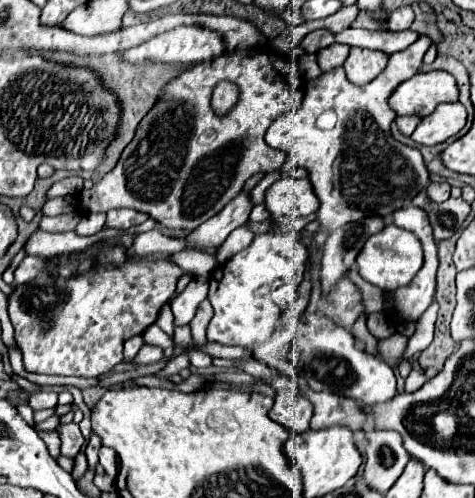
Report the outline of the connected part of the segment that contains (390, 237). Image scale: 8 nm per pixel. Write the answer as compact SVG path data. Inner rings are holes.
M389 224L385 226L379 234L371 236L363 250L357 254L357 272L361 274L363 280L379 286L381 290L395 290L395 288L401 288L401 286L407 286L415 274L419 272L421 264L423 264L423 250L421 250L421 242L419 238L415 238L413 232L409 230L403 230L395 224Z

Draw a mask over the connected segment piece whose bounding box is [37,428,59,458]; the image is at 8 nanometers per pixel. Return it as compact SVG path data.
M57 428L55 430L37 430L39 436L43 436L47 448L49 448L49 454L53 458L59 456L59 434L57 434Z

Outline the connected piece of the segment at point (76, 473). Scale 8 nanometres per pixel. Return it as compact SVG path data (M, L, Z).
M79 454L79 456L75 456L75 466L73 466L71 476L79 482L85 472L87 472L87 458L85 458L85 454Z

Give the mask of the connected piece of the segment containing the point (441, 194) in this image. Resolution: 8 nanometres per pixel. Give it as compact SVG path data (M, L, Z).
M431 182L429 188L427 188L427 196L433 200L433 202L443 202L451 196L451 184L447 182Z

